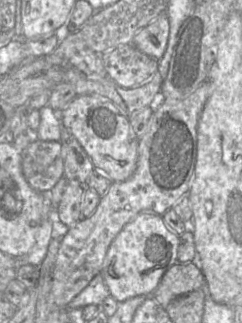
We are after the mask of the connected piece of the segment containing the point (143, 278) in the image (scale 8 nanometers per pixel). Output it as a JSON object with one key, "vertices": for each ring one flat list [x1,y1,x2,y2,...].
{"vertices":[[151,212,138,214,115,237,104,259,100,274,110,296,118,302,123,302,135,296,152,296,165,272,178,262,179,242,179,235,168,228,162,216]]}

